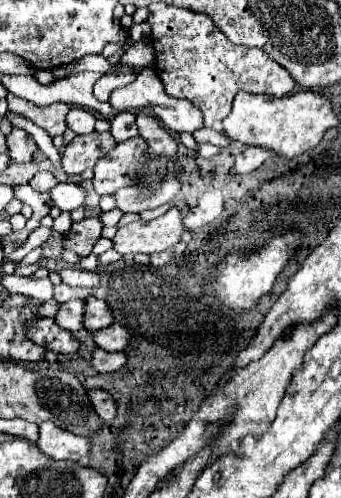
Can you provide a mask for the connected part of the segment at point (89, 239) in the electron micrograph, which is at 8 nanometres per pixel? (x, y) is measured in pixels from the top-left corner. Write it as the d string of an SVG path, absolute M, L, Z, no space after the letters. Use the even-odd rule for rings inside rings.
M86 217L72 223L70 231L62 235L62 249L70 249L76 255L90 255L94 241L100 237L102 223L96 217Z

